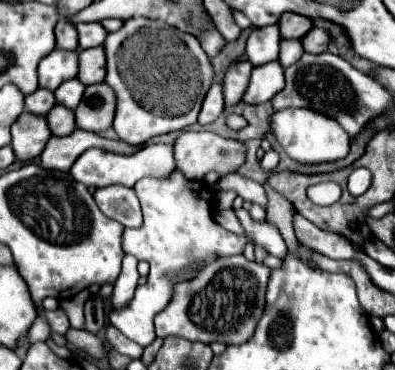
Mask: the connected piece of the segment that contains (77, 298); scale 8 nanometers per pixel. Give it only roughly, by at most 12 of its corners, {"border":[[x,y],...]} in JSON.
{"border":[[85,289],[59,307],[73,329],[83,327],[83,305],[91,297]]}

